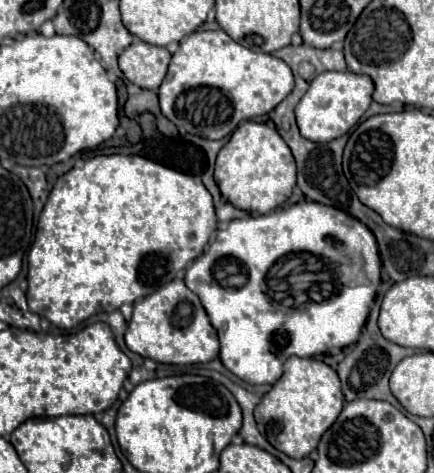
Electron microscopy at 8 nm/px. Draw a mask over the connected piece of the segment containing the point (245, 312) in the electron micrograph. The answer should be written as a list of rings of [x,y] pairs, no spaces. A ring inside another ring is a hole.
[[[302,201],[302,203],[290,205],[290,207],[286,207],[286,209],[278,209],[278,211],[274,211],[274,213],[266,213],[266,215],[253,215],[249,213],[249,215],[245,217],[245,211],[243,216],[243,211],[239,210],[239,216],[237,218],[228,222],[218,221],[216,231],[211,235],[210,241],[208,241],[208,244],[204,248],[204,255],[202,255],[200,259],[196,259],[196,261],[186,269],[186,279],[184,279],[184,281],[186,281],[186,287],[200,297],[200,301],[202,301],[202,305],[204,305],[208,317],[210,317],[210,323],[212,323],[212,325],[216,327],[216,331],[218,331],[218,337],[220,337],[220,359],[222,359],[224,367],[226,367],[230,373],[234,373],[236,377],[240,377],[242,381],[250,383],[250,385],[262,385],[262,383],[270,383],[270,385],[272,385],[272,383],[276,383],[276,381],[282,377],[282,373],[284,373],[284,361],[286,361],[288,357],[292,357],[292,355],[296,355],[296,357],[312,357],[312,355],[326,353],[326,351],[330,351],[332,347],[348,347],[348,345],[352,345],[352,343],[358,341],[360,331],[362,331],[362,327],[364,327],[364,323],[366,323],[366,319],[368,319],[370,305],[374,303],[376,289],[378,289],[378,285],[381,283],[381,260],[380,255],[378,255],[376,239],[374,239],[372,231],[370,231],[364,223],[356,221],[352,215],[348,215],[348,213],[336,209],[336,207],[322,205],[322,203],[312,203],[312,201]],[[298,251],[308,251],[308,253],[312,253],[312,255],[316,255],[316,257],[328,259],[328,261],[338,269],[338,285],[298,287],[298,285],[290,285],[290,283],[288,283],[288,277],[280,277],[280,275],[282,275],[282,273],[280,273],[280,263],[282,263],[282,259],[288,259],[290,253],[298,253]]]

